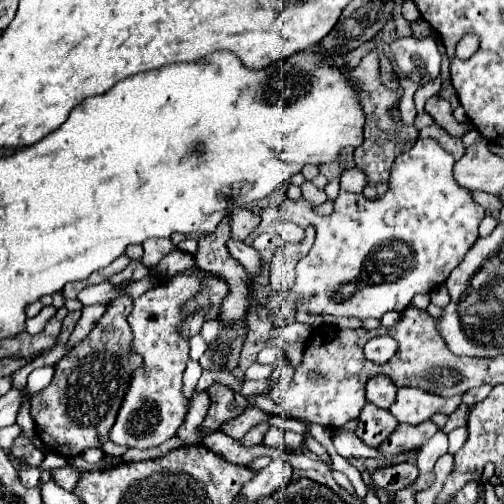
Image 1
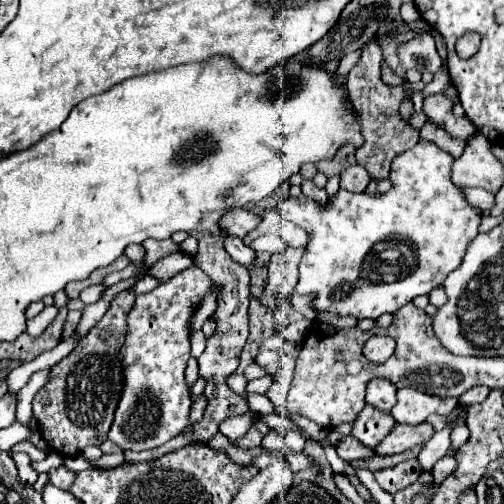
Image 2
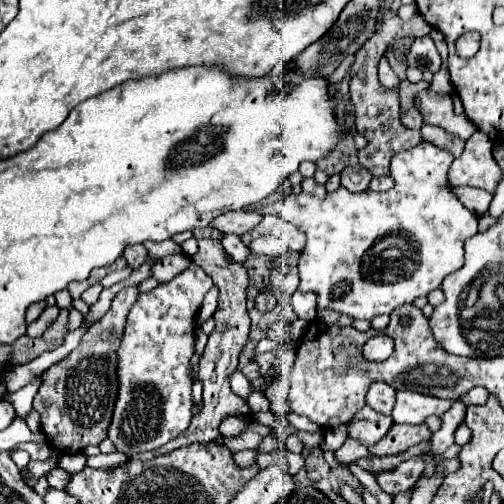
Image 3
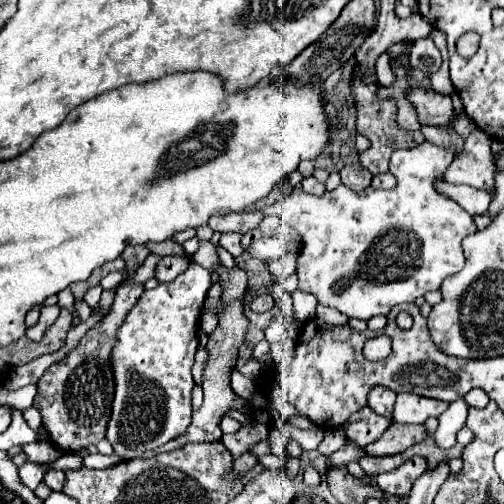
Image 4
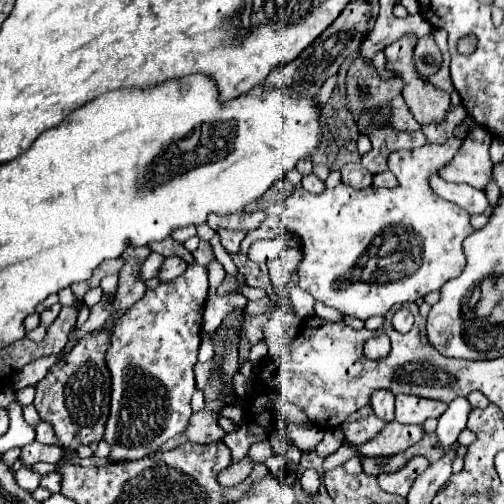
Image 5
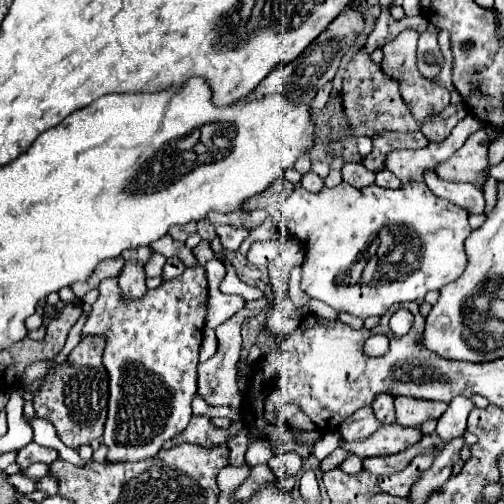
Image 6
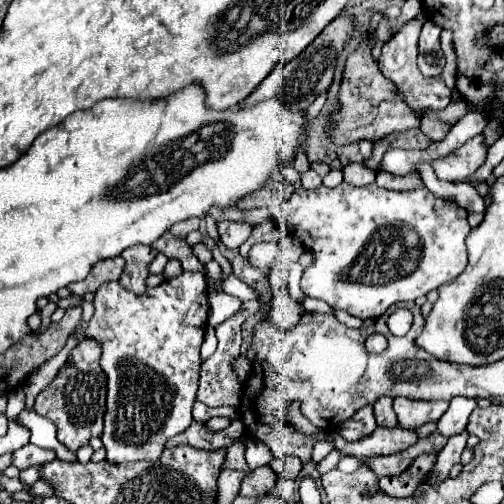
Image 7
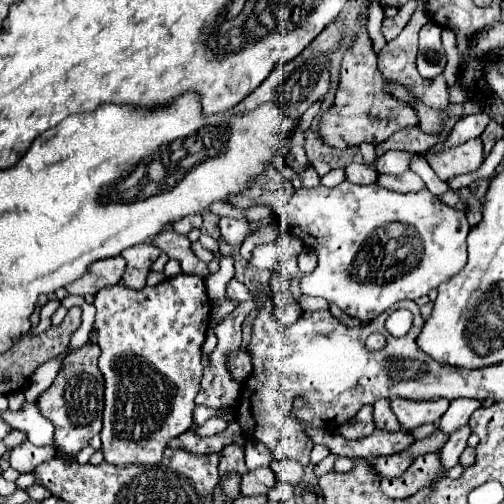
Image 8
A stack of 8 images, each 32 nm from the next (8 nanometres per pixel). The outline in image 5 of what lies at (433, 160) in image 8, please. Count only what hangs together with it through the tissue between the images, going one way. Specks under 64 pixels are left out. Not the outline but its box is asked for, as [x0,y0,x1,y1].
[438,128,492,190]

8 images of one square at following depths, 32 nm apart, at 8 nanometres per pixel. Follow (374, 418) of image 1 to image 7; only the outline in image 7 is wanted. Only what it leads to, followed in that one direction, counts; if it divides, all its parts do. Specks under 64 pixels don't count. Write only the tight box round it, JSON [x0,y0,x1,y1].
[338,406,378,440]

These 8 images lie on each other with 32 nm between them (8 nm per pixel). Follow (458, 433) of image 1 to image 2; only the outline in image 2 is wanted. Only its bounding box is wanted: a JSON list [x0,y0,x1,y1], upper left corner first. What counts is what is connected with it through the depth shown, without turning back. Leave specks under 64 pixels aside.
[452,424,470,448]

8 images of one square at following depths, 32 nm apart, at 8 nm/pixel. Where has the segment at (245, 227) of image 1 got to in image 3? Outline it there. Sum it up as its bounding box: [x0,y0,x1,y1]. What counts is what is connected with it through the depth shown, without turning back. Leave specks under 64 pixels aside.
[212,212,262,236]

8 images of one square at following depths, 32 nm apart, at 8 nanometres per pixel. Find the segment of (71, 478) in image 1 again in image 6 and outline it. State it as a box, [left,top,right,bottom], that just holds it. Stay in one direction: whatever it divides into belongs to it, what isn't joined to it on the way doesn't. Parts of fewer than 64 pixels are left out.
[36,476,58,496]

